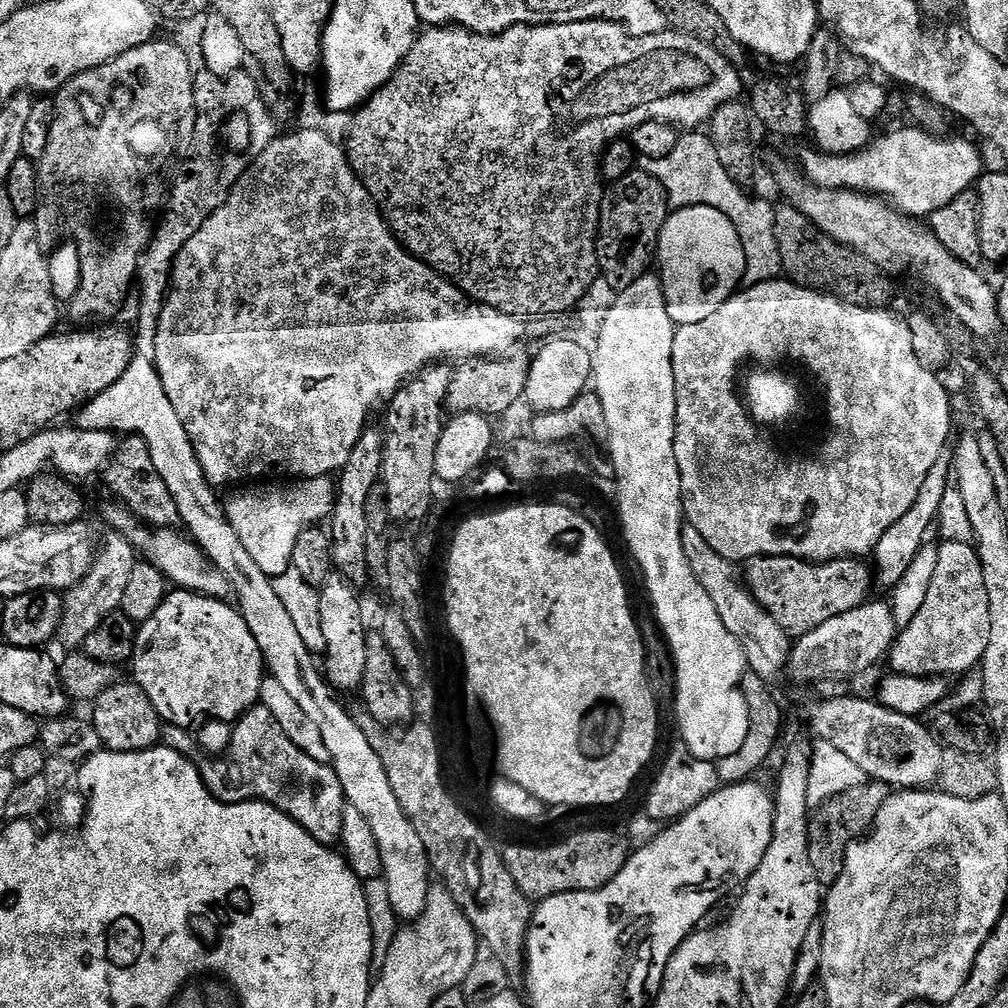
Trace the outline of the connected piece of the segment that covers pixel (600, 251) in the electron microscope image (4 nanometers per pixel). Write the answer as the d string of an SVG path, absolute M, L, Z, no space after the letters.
M641 170L626 174L626 178L615 181L611 188L612 192L605 191L602 196L596 253L600 263L599 275L613 292L619 292L628 288L636 279L642 278L653 267L654 257L660 246L660 231L663 230L664 223L670 215L670 203L664 193L662 182Z

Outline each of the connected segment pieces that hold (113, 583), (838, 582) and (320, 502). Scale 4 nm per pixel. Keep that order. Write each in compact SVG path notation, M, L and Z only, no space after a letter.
M119 534L104 544L104 557L93 563L92 571L82 578L73 588L67 589L64 596L64 614L60 623L59 643L64 643L68 650L83 649L86 638L110 618L110 614L120 611L122 594L126 594L126 585L130 583L130 570L134 570L138 560L137 549L133 548L131 540Z
M755 556L743 561L742 580L752 596L769 612L792 638L810 634L810 630L821 630L830 622L830 618L846 614L850 610L860 608L869 599L874 589L874 572L864 565L860 558L843 556L837 560L799 560L796 556Z
M327 476L265 484L268 484L265 488L244 486L233 491L236 493L226 500L226 511L228 521L234 530L238 530L238 538L242 538L242 546L250 550L250 558L254 558L268 576L276 577L292 567L292 555L299 535L319 525L322 522L319 520L327 521L331 517L336 506L337 485Z

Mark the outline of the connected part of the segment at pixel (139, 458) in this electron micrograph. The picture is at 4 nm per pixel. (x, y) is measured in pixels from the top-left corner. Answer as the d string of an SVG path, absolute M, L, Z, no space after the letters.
M132 434L123 441L122 447L107 464L102 472L102 479L108 488L117 496L119 503L124 505L137 521L151 526L153 529L172 528L179 525L178 506L174 506L174 494L162 482L162 474L158 474L158 466L141 436Z

